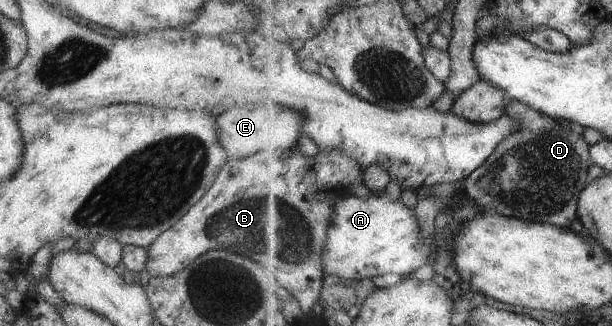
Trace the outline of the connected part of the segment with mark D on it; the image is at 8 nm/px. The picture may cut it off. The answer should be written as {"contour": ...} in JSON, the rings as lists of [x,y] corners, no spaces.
{"contour":[[[509,99],[505,115],[520,121],[521,126],[502,140],[501,145],[494,150],[489,161],[481,169],[477,169],[469,178],[466,178],[465,189],[468,190],[466,193],[480,204],[482,211],[569,228],[574,224],[574,220],[579,218],[579,199],[582,192],[589,186],[588,168],[592,164],[590,144],[573,126],[564,124],[564,121],[558,118],[551,118],[540,113],[523,102]]]}

